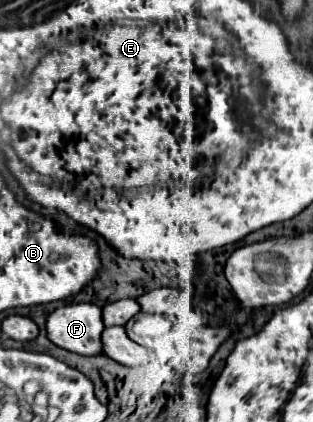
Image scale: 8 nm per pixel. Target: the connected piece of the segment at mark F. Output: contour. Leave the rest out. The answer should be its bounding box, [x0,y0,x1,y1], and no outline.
[46,303,104,355]

